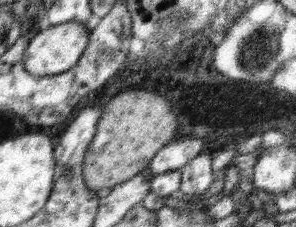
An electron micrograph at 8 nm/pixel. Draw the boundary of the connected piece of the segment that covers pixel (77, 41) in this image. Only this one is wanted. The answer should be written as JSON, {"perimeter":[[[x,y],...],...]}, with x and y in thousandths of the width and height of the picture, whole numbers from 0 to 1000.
{"perimeter":[[[236,88],[236,97],[142,132],[101,176],[101,194],[78,238],[81,304],[88,304],[88,322],[122,339],[226,317],[260,286],[264,264],[274,260],[287,216],[301,203],[301,185],[297,132],[284,101],[264,101],[264,88]]]}

